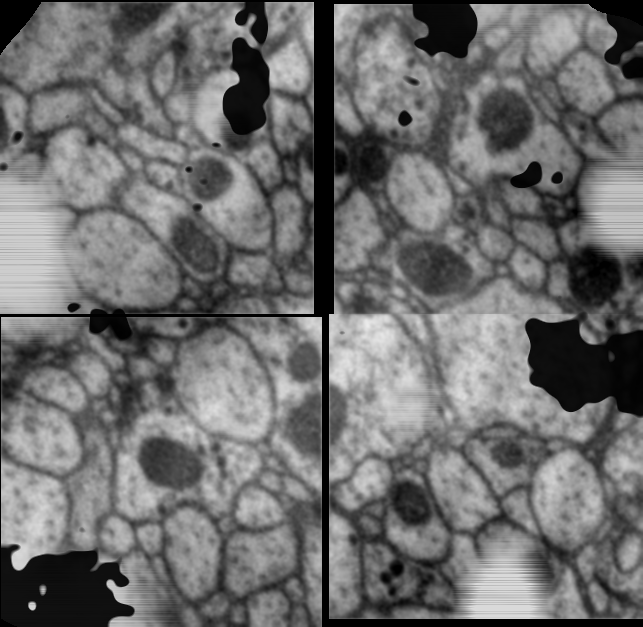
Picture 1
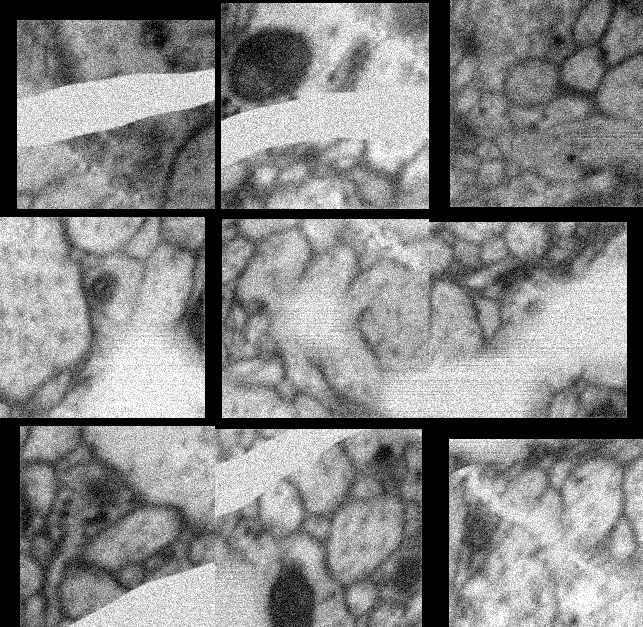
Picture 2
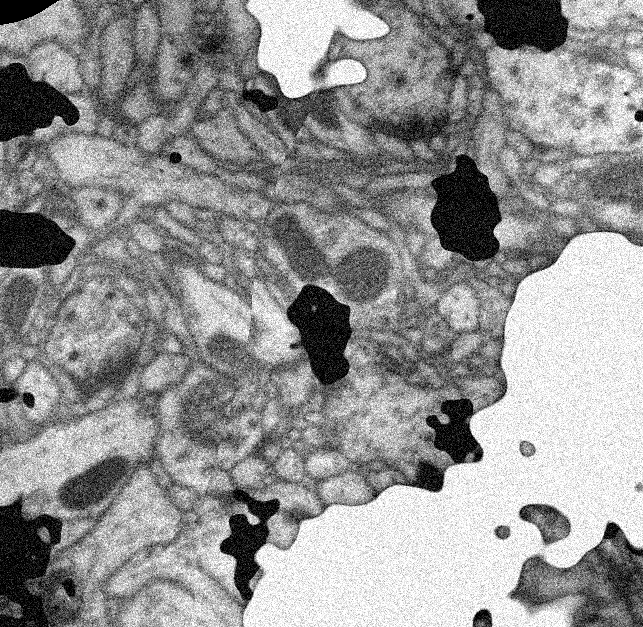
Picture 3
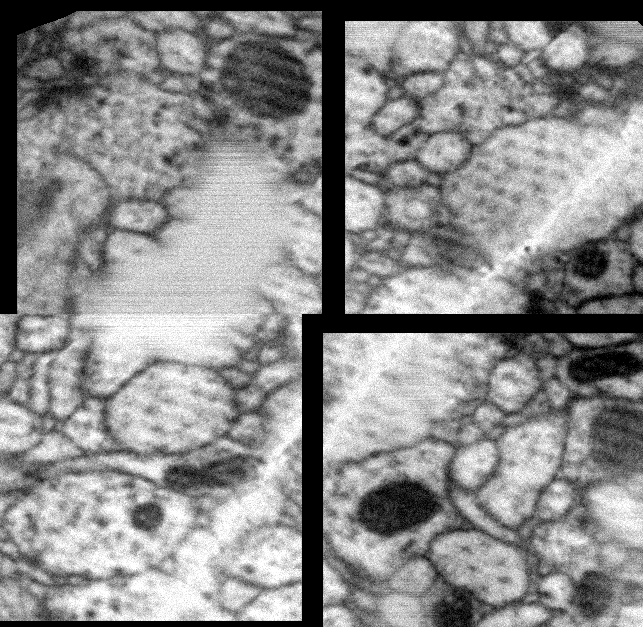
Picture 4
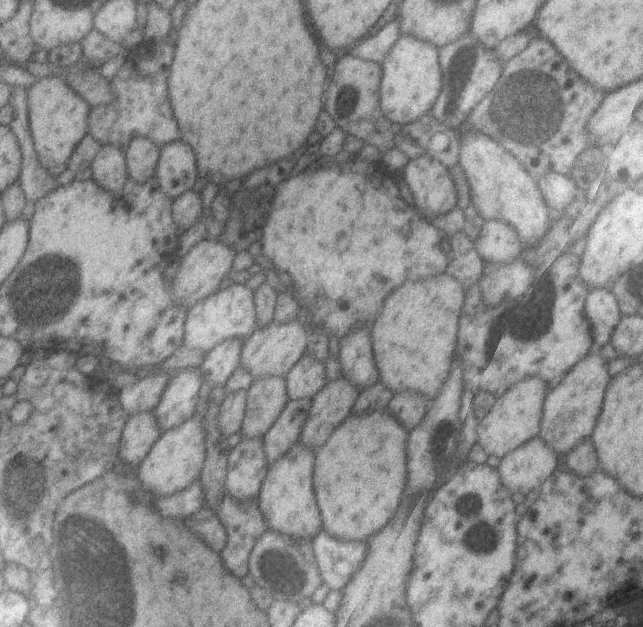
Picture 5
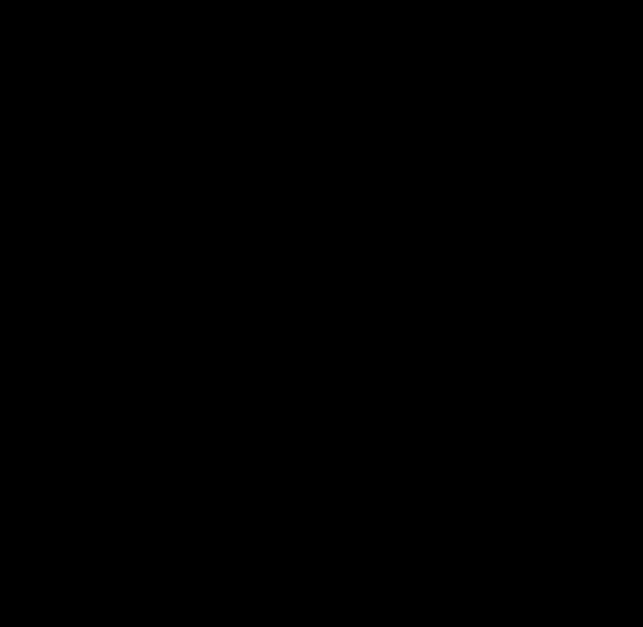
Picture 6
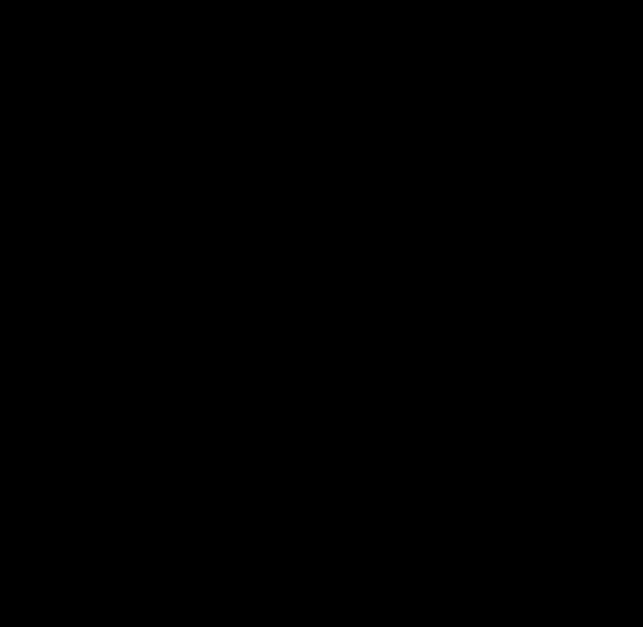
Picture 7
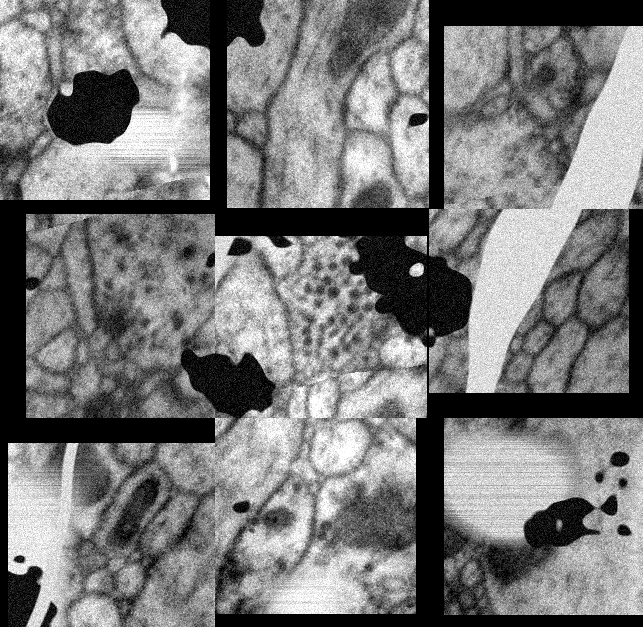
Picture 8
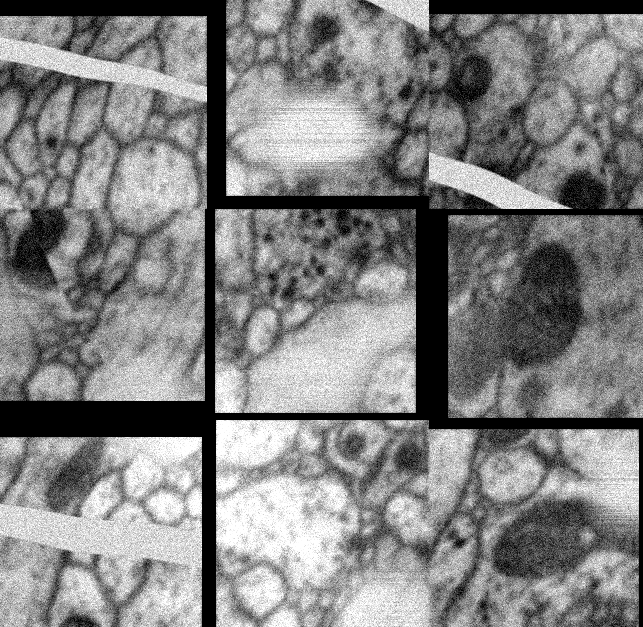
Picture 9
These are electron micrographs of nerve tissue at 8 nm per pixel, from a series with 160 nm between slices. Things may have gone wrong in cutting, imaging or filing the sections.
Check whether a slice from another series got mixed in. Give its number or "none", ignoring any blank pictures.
3

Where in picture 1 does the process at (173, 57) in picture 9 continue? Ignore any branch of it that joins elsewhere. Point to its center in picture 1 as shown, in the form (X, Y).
(217, 377)

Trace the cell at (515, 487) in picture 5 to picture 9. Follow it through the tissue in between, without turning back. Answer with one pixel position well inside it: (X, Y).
(508, 477)

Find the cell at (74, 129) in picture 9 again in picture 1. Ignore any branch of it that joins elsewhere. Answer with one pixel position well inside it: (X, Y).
(250, 269)

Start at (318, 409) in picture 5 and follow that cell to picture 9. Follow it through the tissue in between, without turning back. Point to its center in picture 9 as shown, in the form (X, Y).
(131, 98)

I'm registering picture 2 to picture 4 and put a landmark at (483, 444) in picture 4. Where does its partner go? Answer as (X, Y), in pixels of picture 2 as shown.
(51, 613)

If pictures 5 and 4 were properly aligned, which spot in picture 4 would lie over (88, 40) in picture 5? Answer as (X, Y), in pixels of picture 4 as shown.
(521, 43)

